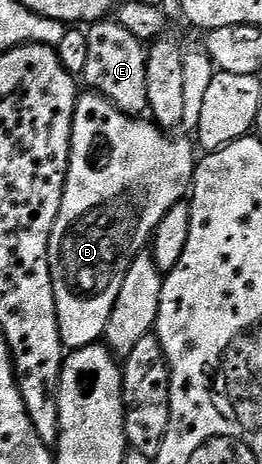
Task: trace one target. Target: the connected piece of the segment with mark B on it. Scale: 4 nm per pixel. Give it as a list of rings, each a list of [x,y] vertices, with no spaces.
[[[90,90],[84,91],[75,101],[75,113],[73,114],[73,130],[71,131],[71,161],[67,171],[65,190],[61,198],[61,210],[57,214],[57,222],[53,226],[53,234],[49,238],[49,274],[53,282],[53,298],[57,306],[57,322],[61,330],[63,347],[67,350],[84,348],[90,344],[98,344],[104,339],[109,322],[109,314],[113,314],[113,302],[117,302],[117,294],[121,294],[121,282],[125,282],[125,274],[129,266],[140,255],[143,248],[148,247],[149,241],[154,237],[157,226],[165,214],[174,204],[180,203],[188,195],[189,189],[195,179],[195,165],[197,163],[197,148],[194,143],[187,140],[174,140],[174,135],[168,134],[158,124],[147,118],[127,116],[117,106],[113,106],[103,96]]]

